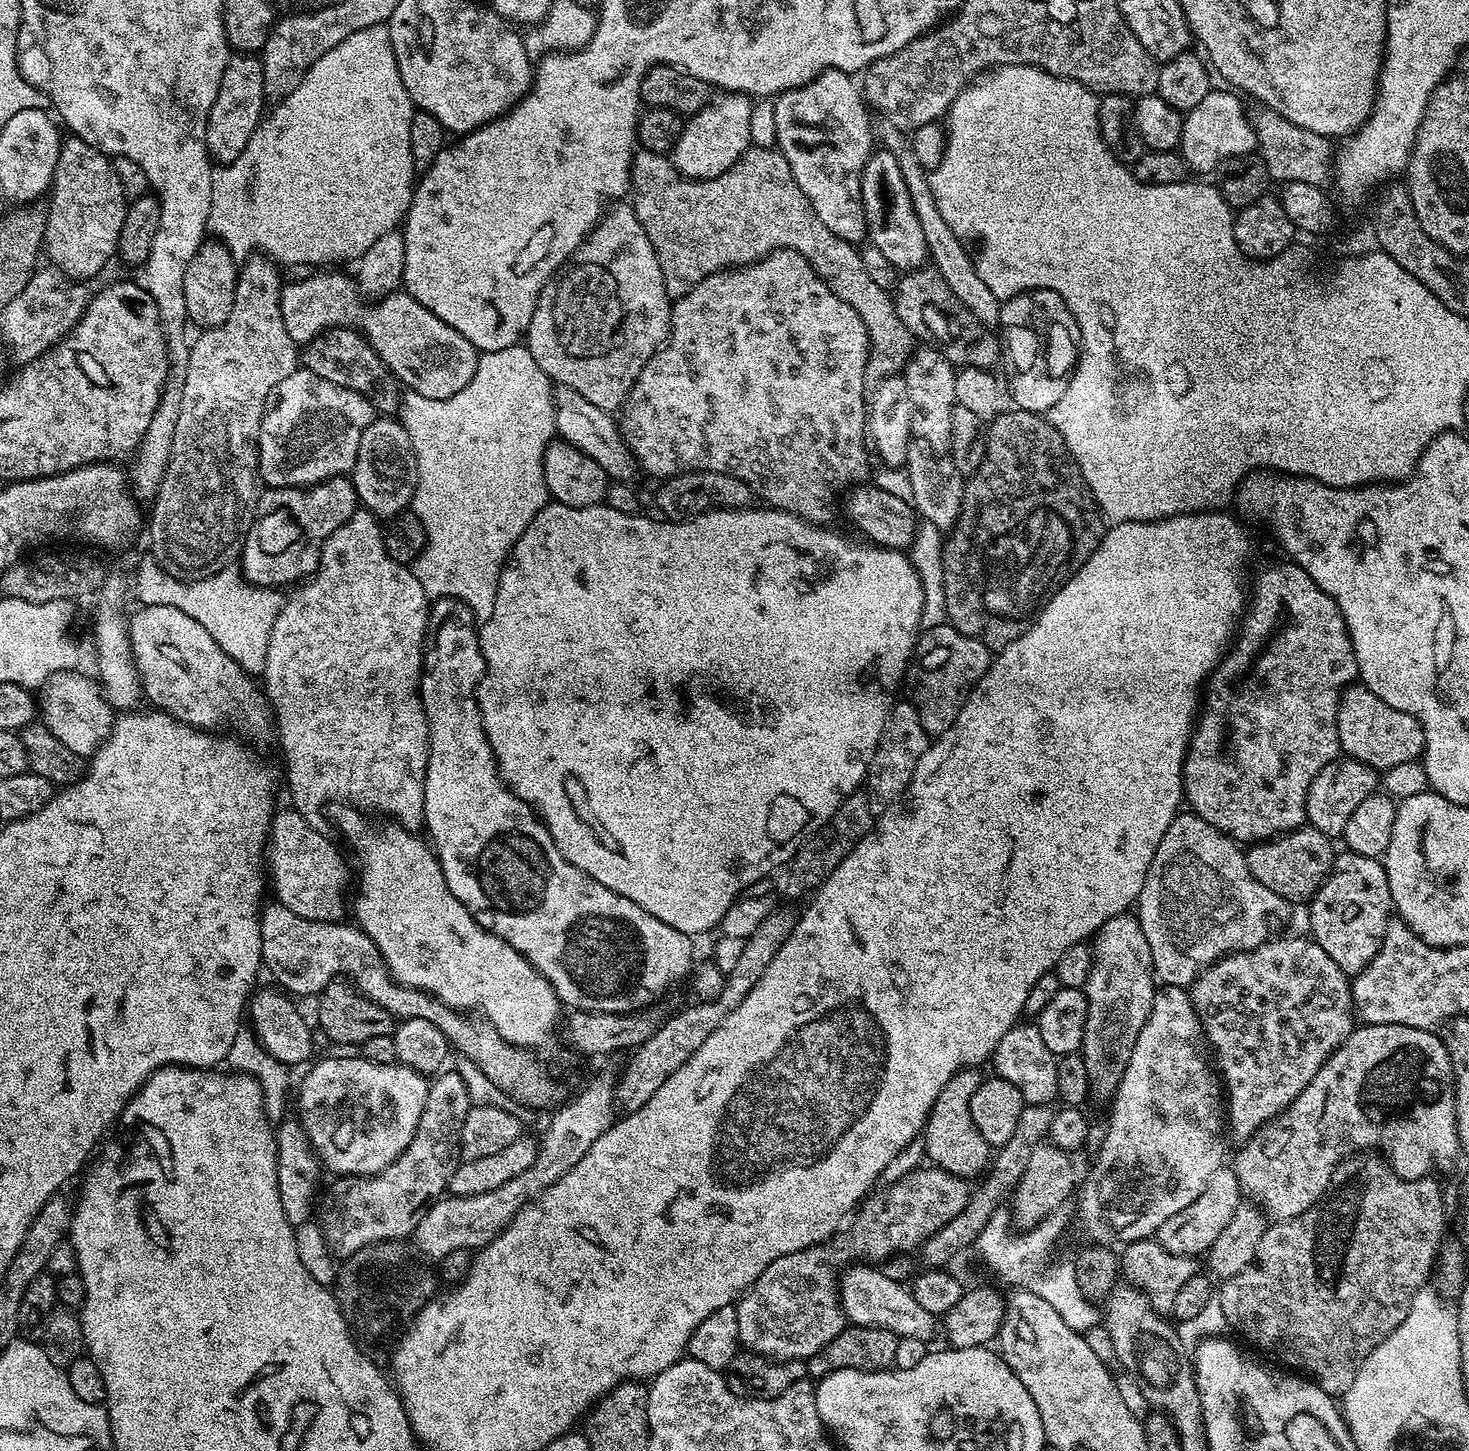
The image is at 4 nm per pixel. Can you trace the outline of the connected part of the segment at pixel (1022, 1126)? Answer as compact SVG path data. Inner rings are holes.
M1027 1104L1018 1116L1017 1125L1008 1142L1002 1144L993 1155L986 1180L977 1189L976 1187L969 1195L963 1213L956 1215L944 1227L931 1236L924 1245L921 1245L920 1254L928 1268L944 1268L952 1258L956 1257L966 1248L971 1249L990 1216L1003 1202L1015 1191L1022 1174L1026 1172L1027 1163L1030 1162L1031 1151L1034 1146L1045 1141L1052 1117L1053 1109L1045 1104ZM1004 1199L1004 1200L1003 1200Z

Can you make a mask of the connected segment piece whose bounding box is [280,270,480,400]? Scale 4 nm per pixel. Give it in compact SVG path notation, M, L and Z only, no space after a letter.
M324 270L313 271L316 272L313 276L304 276L301 280L290 281L289 284L287 281L280 289L282 322L286 322L286 332L297 346L309 344L330 328L355 328L361 336L368 339L370 346L382 358L389 372L405 389L435 400L445 400L458 394L458 390L462 390L462 386L466 386L470 378L474 378L480 361L477 348L466 338L462 338L458 330L446 326L442 318L430 314L430 310L426 310L426 306L418 303L409 292L397 290L389 292L387 296L375 302L369 302L351 275L343 276L340 272L320 271Z

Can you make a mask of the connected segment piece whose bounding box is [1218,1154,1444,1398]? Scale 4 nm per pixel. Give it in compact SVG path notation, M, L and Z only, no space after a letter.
M1353 1154L1341 1162L1334 1170L1326 1190L1320 1195L1320 1200L1310 1210L1298 1214L1289 1220L1272 1222L1265 1227L1262 1242L1258 1242L1256 1261L1242 1274L1234 1274L1234 1278L1223 1281L1218 1288L1218 1304L1224 1320L1232 1328L1237 1328L1250 1343L1281 1360L1281 1365L1303 1374L1312 1383L1318 1385L1326 1395L1333 1398L1343 1397L1345 1392L1354 1386L1354 1378L1358 1378L1358 1370L1370 1354L1387 1338L1395 1328L1406 1318L1412 1305L1412 1299L1420 1293L1420 1289L1429 1283L1428 1275L1434 1272L1434 1265L1441 1251L1440 1239L1444 1236L1444 1200L1440 1197L1440 1188L1432 1178L1423 1180L1406 1180L1393 1172L1391 1167L1379 1155Z

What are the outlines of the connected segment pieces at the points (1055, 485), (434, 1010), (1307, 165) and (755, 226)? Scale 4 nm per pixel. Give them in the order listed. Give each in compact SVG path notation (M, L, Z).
M1001 411L1000 415L995 416L987 425L984 457L978 470L967 477L956 525L947 533L942 550L942 578L944 579L944 597L946 598L944 615L947 623L962 634L982 642L989 650L1005 648L1027 630L1028 625L1036 619L1036 614L1040 611L1044 601L1088 561L1090 554L1094 554L1094 550L1100 545L1100 540L1106 531L1106 517L1100 507L1096 505L1094 494L1082 478L1080 467L1074 462L1062 434L1058 434L1056 427L1039 412L1011 411Z
M267 903L260 916L265 969L274 976L283 991L295 997L319 995L330 981L346 977L364 996L370 997L395 1019L423 1018L446 1033L449 1008L428 992L393 981L373 939L355 924L346 923L307 920L282 904Z
M1265 106L1257 107L1257 112L1251 113L1252 128L1256 131L1256 142L1259 155L1263 156L1266 162L1266 170L1273 181L1280 180L1284 184L1290 182L1310 182L1311 184L1327 185L1328 175L1331 177L1334 172L1334 144L1329 137L1322 134L1314 134L1302 126L1294 126L1282 114L1278 114L1272 108Z
M637 147L632 154L630 203L654 246L668 297L686 295L704 276L726 268L743 268L780 248L789 248L811 262L835 296L858 310L858 318L868 331L875 371L900 374L908 365L914 337L898 318L889 289L870 282L859 251L826 230L806 194L794 182L790 162L775 147L749 147L728 170L709 180L685 179L665 153Z

